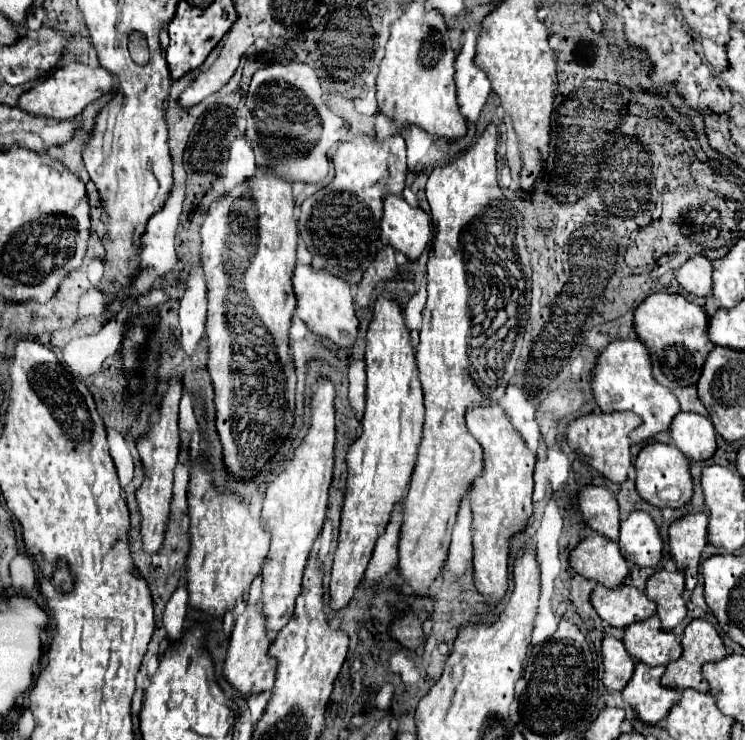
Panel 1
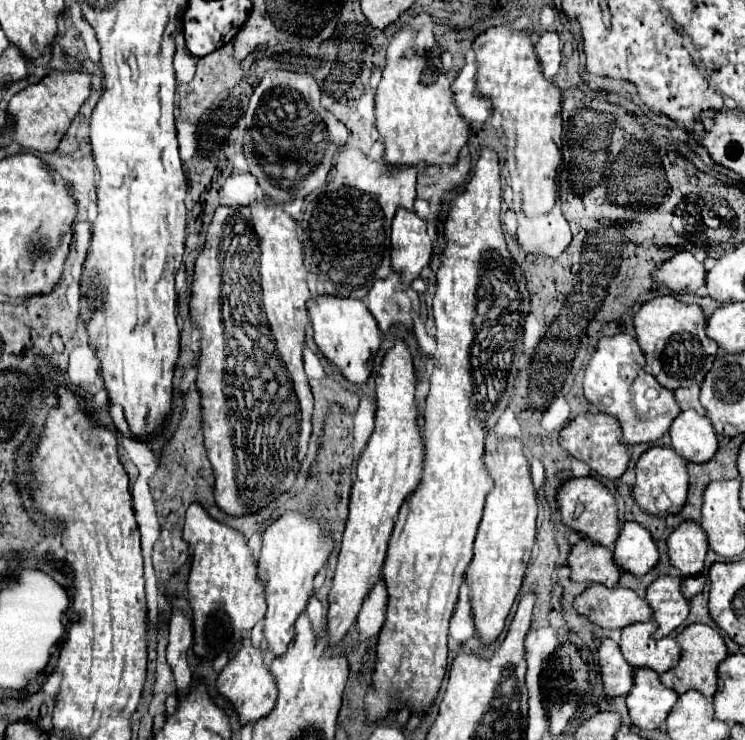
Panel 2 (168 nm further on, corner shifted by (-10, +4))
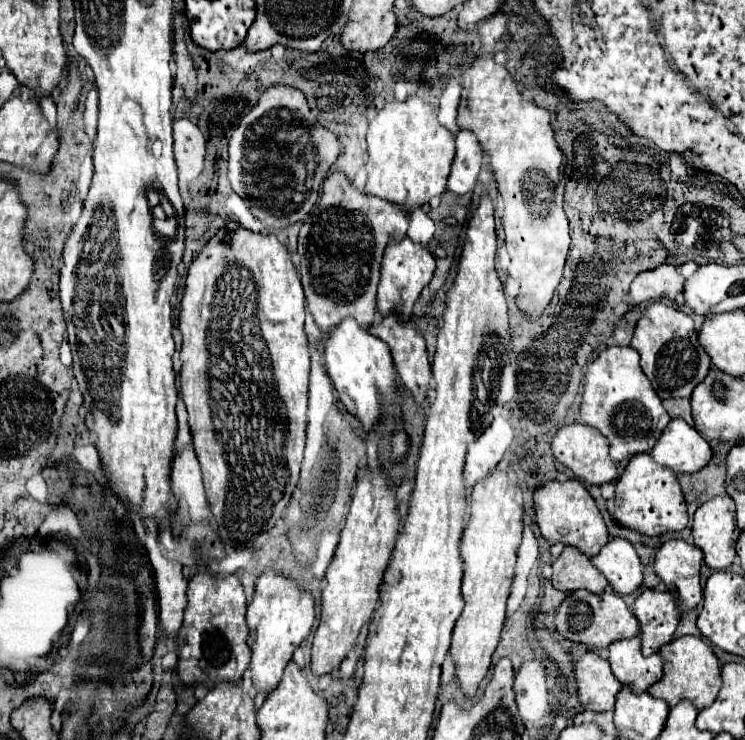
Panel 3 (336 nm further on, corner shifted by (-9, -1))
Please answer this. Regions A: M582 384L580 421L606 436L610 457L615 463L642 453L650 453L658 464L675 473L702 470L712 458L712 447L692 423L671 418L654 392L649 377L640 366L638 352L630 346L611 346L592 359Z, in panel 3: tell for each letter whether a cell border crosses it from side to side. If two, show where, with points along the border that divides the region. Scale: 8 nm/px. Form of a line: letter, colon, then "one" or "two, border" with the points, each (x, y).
A: two, border (672, 418), (649, 450), (650, 452)

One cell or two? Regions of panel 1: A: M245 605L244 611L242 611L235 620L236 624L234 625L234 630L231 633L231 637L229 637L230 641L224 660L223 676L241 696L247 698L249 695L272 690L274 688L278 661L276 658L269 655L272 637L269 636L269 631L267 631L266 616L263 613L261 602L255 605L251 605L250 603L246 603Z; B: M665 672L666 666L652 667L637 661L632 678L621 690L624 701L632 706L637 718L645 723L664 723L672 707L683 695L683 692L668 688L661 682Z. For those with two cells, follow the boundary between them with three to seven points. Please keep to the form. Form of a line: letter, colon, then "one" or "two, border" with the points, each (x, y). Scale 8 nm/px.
A: one
B: one

